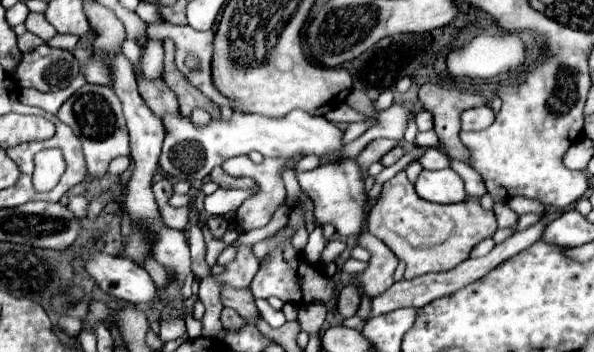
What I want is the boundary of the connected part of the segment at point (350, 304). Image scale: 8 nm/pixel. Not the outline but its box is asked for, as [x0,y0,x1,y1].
[338,284,360,318]

